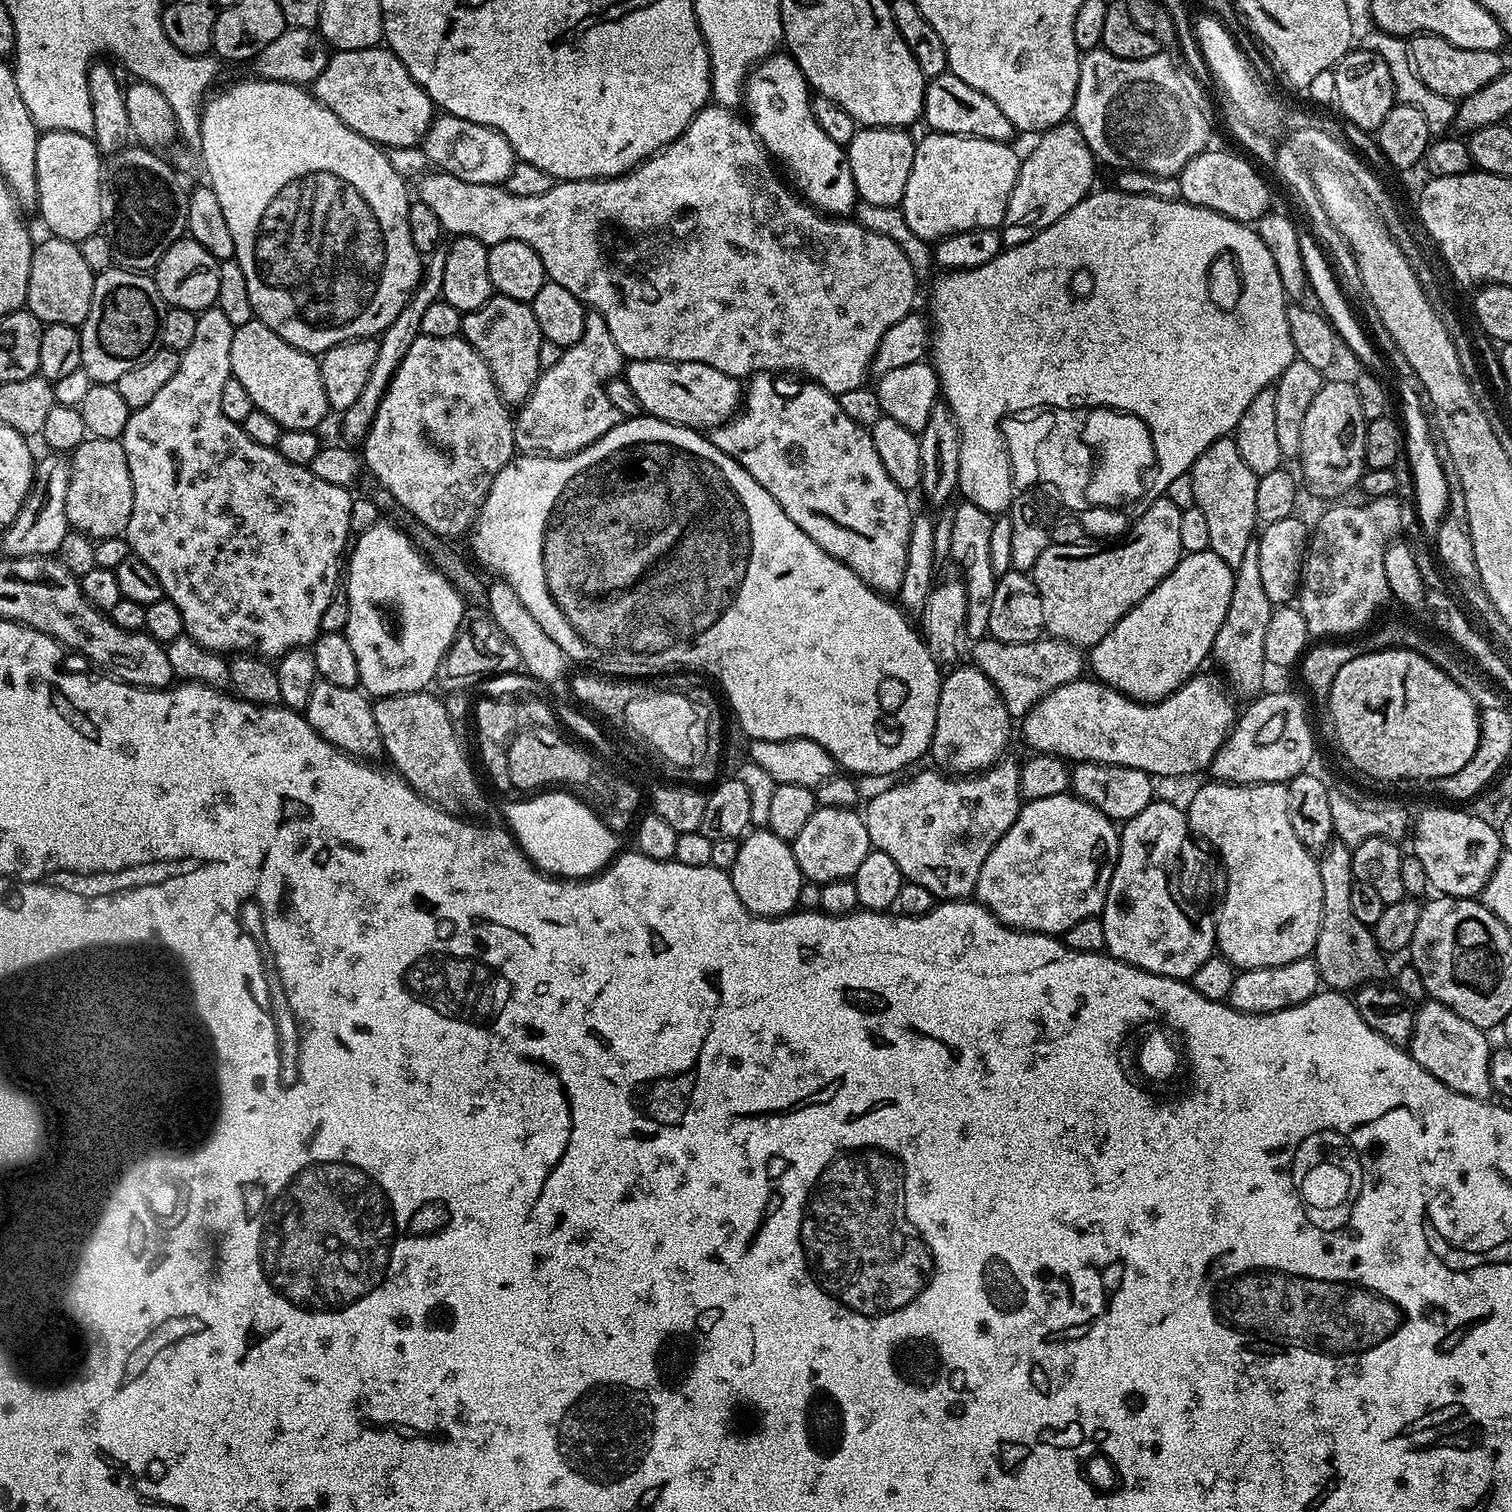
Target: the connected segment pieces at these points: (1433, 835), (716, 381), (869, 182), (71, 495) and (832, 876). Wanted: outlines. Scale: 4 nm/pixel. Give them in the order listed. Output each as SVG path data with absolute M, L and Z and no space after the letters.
M1448 806L1452 808L1424 808L1414 820L1414 834L1411 851L1422 862L1426 869L1426 878L1429 885L1437 893L1445 896L1459 896L1461 898L1476 898L1481 895L1486 882L1494 874L1502 855L1500 834L1495 823L1487 824L1480 816L1472 812L1463 812L1463 807Z
M628 360L622 369L622 378L630 386L630 390L634 390L634 396L638 398L641 409L647 415L665 420L671 424L680 424L683 428L694 428L697 430L711 430L724 424L726 421L731 420L742 407L742 384L739 379L730 374L726 374L722 370L714 370L714 366L706 366L702 362L690 362L689 360Z
M861 127L846 147L850 162L850 174L854 178L856 194L860 200L874 206L897 207L906 194L906 178L910 178L910 166L914 166L916 140L911 131L903 128Z
M97 436L85 438L71 451L70 463L70 482L66 486L66 518L69 525L93 541L127 533L130 510L134 506L134 490L123 443Z
M817 807L816 812L810 814L810 822L806 822L802 834L798 834L791 845L805 881L819 885L855 877L858 866L862 866L862 858L870 851L864 817L850 808Z

